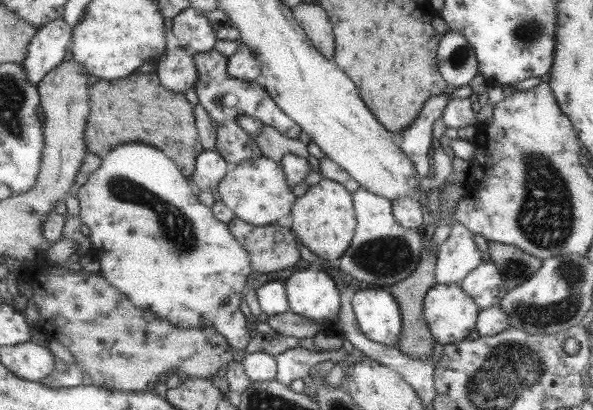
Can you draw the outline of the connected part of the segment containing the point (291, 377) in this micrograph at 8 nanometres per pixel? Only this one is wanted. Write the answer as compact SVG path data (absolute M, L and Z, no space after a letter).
M298 346L294 349L289 349L286 353L282 353L282 355L276 356L279 367L277 380L289 386L296 379L310 376L314 367L318 363L322 363L322 361L332 361L334 363L347 361L346 363L350 367L354 365L354 362L364 358L370 357L357 350L349 355L344 348L319 352L317 349L308 350Z

